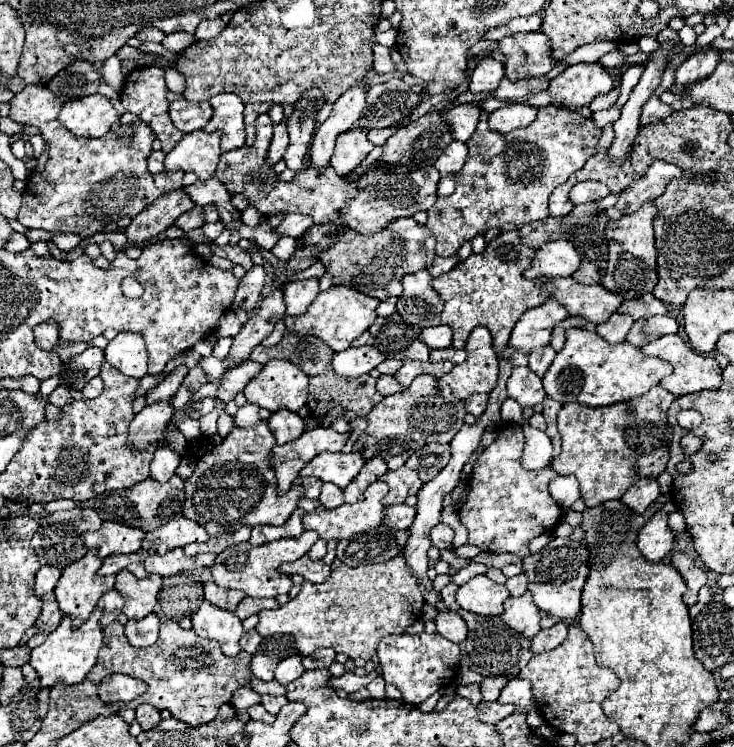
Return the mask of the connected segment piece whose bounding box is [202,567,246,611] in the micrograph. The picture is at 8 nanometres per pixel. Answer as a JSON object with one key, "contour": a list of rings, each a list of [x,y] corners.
{"contour":[[[208,567],[202,571],[202,585],[204,585],[204,597],[206,597],[210,603],[214,603],[214,605],[218,605],[218,607],[222,607],[222,609],[226,609],[226,611],[234,611],[236,605],[246,597],[242,591],[218,587],[218,585],[214,583]]]}

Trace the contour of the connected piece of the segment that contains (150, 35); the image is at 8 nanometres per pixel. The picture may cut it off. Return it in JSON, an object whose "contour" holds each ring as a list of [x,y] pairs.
{"contour":[[[146,27],[146,29],[138,31],[138,35],[136,35],[136,39],[140,39],[142,43],[146,43],[146,41],[160,43],[164,37],[166,37],[166,33],[162,33],[162,31],[160,31],[160,29],[156,29],[156,27]]]}

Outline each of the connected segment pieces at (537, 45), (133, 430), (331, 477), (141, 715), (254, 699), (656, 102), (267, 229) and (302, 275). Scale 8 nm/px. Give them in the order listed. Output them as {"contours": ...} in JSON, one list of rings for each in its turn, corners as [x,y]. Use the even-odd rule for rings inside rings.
{"contours":[[[[518,33],[500,41],[500,53],[506,55],[506,77],[510,81],[540,77],[556,67],[550,39],[544,33]]],[[[170,401],[144,407],[130,423],[128,429],[130,447],[134,451],[142,451],[148,449],[150,445],[156,445],[162,439],[162,433],[170,423],[170,417],[172,417]]],[[[360,451],[320,453],[302,469],[302,477],[314,475],[320,481],[330,481],[344,489],[358,475],[362,465],[364,465],[364,457]]],[[[144,703],[144,705],[140,705],[136,709],[136,721],[140,723],[142,731],[150,731],[150,729],[154,729],[160,723],[160,711],[154,709],[152,705]]],[[[240,687],[230,699],[230,705],[234,709],[238,709],[238,711],[248,709],[250,705],[256,705],[256,703],[258,703],[258,693],[254,689],[250,689],[250,687]]],[[[656,95],[650,97],[646,101],[646,105],[642,107],[642,117],[640,117],[640,125],[650,125],[652,121],[660,121],[664,119],[666,115],[672,113],[672,107],[670,105],[664,105]]],[[[266,221],[258,223],[256,227],[248,227],[248,225],[240,223],[238,233],[240,233],[240,237],[250,239],[250,241],[254,241],[256,245],[260,245],[260,247],[264,247],[264,249],[272,249],[274,243],[278,241],[278,233],[276,233]]],[[[318,260],[314,264],[312,264],[308,269],[294,274],[292,277],[288,279],[287,283],[290,281],[292,282],[301,279],[309,279],[309,278],[319,279],[320,277],[322,277],[322,275],[325,274],[325,272],[326,268],[324,267],[323,263]]]]}

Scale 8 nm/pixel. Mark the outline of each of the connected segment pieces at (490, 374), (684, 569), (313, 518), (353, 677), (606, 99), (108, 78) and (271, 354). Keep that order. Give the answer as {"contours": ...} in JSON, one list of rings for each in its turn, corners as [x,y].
{"contours":[[[[476,327],[464,347],[468,357],[464,363],[438,379],[438,385],[448,385],[458,399],[474,393],[490,393],[498,381],[498,355],[492,347],[492,335],[486,327]]],[[[674,553],[670,561],[680,571],[680,575],[684,577],[684,581],[688,585],[688,591],[684,593],[684,603],[688,607],[692,607],[698,601],[698,589],[706,585],[706,571],[696,567],[694,561],[684,553]]],[[[376,481],[372,483],[360,497],[358,503],[354,505],[340,505],[336,509],[326,509],[326,507],[318,507],[312,515],[306,513],[304,515],[304,529],[314,529],[318,533],[318,541],[322,543],[314,543],[312,549],[308,551],[308,555],[312,559],[320,559],[326,555],[326,543],[330,539],[348,539],[356,533],[364,533],[364,531],[370,531],[370,529],[376,529],[378,525],[382,525],[382,517],[384,517],[384,505],[382,505],[382,497],[388,493],[388,485],[382,483],[382,481]]],[[[376,671],[372,673],[366,673],[366,675],[360,675],[360,673],[344,673],[342,677],[332,677],[328,683],[332,685],[332,689],[342,689],[346,693],[354,693],[354,691],[360,691],[364,689],[370,681],[374,681],[378,677]]],[[[615,87],[607,94],[597,96],[591,102],[589,106],[590,109],[592,110],[593,113],[595,113],[597,111],[612,107],[616,103],[619,93],[620,93],[619,87]]],[[[115,55],[104,61],[102,77],[106,83],[118,92],[124,87],[123,82],[126,81],[126,76],[122,73],[121,61]]],[[[286,331],[282,341],[274,347],[262,347],[258,345],[252,353],[250,353],[250,361],[258,361],[258,363],[266,363],[268,359],[286,359],[292,361],[294,365],[298,365],[308,377],[310,377],[310,397],[308,397],[308,409],[314,417],[320,419],[320,425],[328,427],[334,419],[346,419],[352,421],[358,415],[366,415],[374,405],[380,403],[382,395],[376,391],[376,379],[372,375],[362,375],[356,379],[346,379],[334,373],[332,369],[332,355],[334,351],[324,345],[318,337],[314,335],[296,335],[292,331]]]]}

